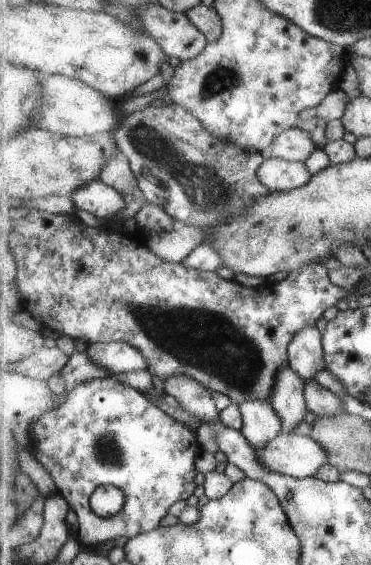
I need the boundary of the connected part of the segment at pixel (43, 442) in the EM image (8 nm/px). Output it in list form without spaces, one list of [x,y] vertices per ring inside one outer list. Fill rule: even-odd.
[[[114,377],[80,383],[68,395],[57,410],[35,418],[25,427],[19,426],[17,430],[21,432],[21,452],[24,457],[35,457],[44,464],[56,482],[58,493],[64,495],[79,514],[82,547],[90,548],[108,540],[116,541],[122,536],[134,539],[139,534],[162,527],[162,520],[170,514],[171,508],[180,501],[188,500],[198,488],[198,456],[203,450],[196,430],[166,414],[142,391],[124,386]],[[104,485],[117,486],[127,496],[124,510],[109,519],[100,516],[91,501],[96,490]]]

